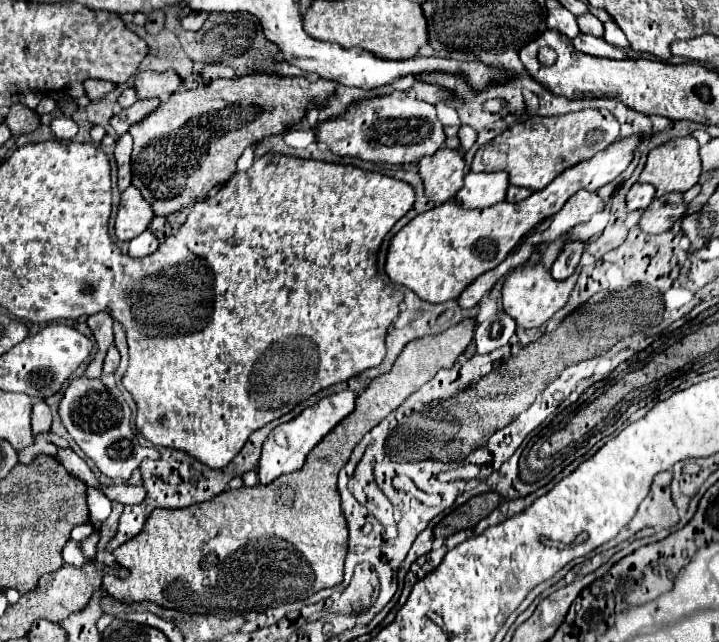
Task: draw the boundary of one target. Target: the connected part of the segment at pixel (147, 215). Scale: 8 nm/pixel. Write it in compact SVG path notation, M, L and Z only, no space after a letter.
M130 185L120 199L116 225L114 225L116 237L120 241L130 241L150 225L152 217L154 217L152 207L144 201L140 191L134 189L134 185Z

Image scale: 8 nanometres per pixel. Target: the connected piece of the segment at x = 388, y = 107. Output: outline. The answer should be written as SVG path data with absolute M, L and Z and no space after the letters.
M402 91L362 101L350 107L342 117L330 119L318 127L318 141L332 153L390 165L420 161L420 157L436 153L444 145L444 139L444 125L436 117L436 107Z

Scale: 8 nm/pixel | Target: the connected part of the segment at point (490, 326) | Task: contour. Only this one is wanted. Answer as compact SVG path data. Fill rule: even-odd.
M504 311L496 313L496 317L490 317L482 323L478 323L476 331L474 331L476 353L486 355L486 353L492 353L494 349L506 345L510 341L510 337L514 335L514 331L516 331L516 323Z

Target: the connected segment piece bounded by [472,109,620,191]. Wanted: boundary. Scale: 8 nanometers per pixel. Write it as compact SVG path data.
M584 109L560 117L530 115L526 121L506 129L488 145L482 145L472 161L474 173L506 171L510 185L540 191L568 167L592 159L618 139L620 123L604 109Z

